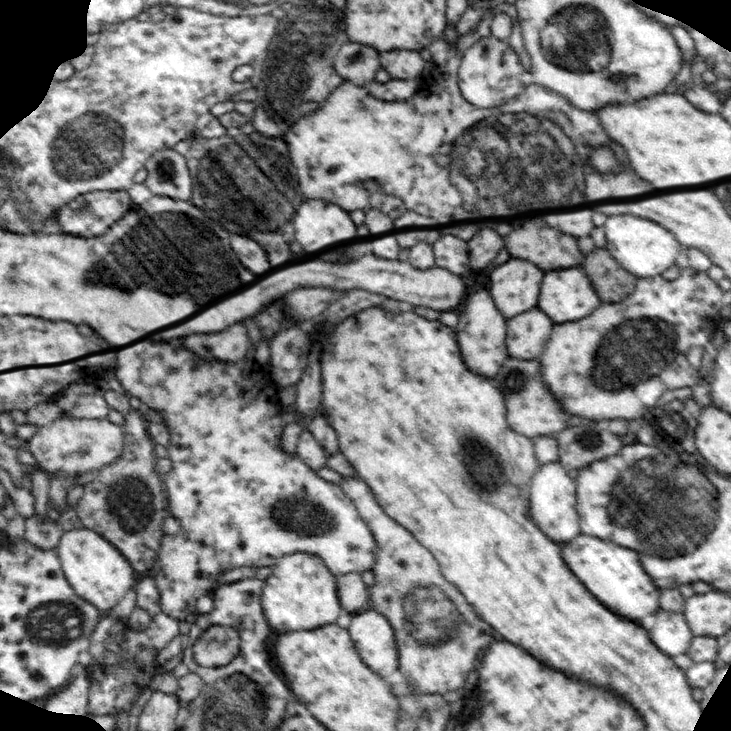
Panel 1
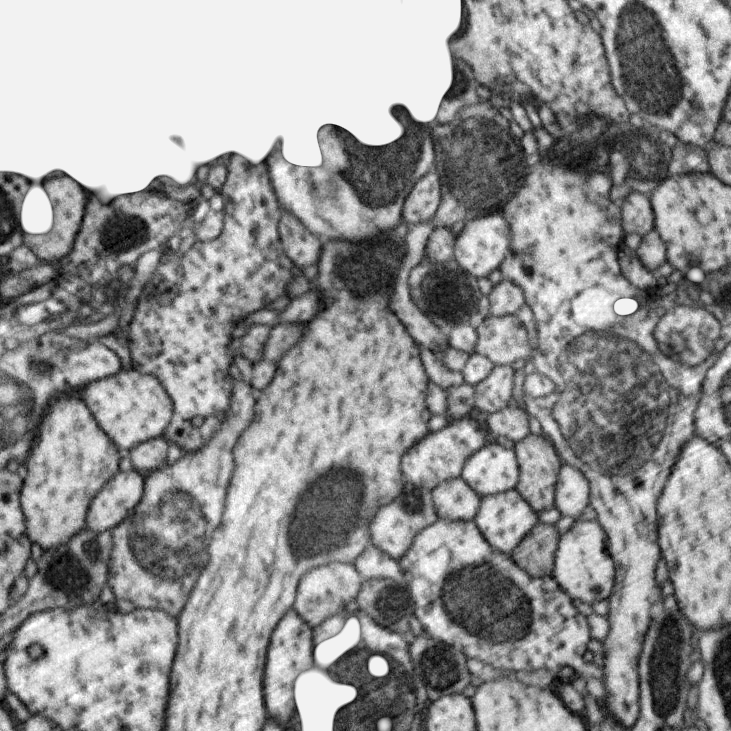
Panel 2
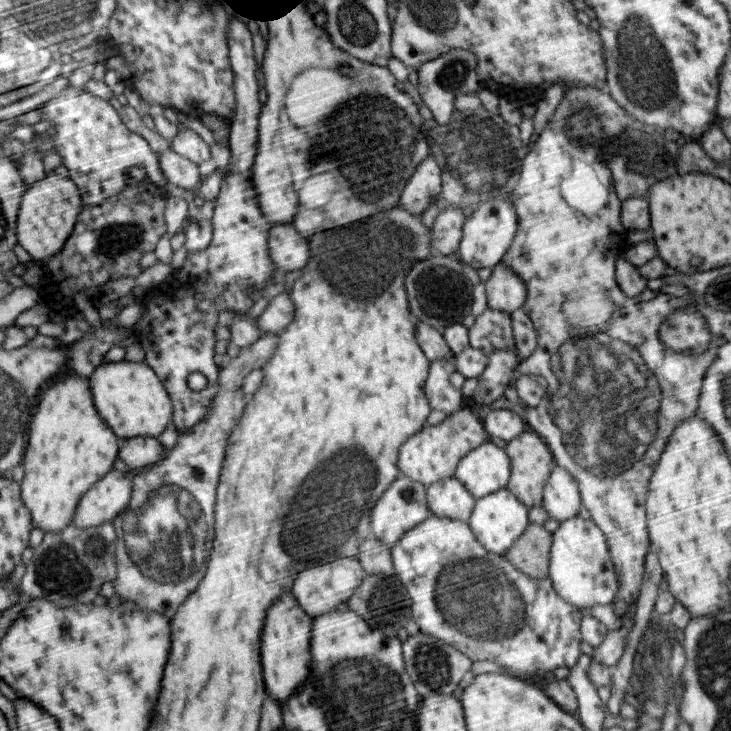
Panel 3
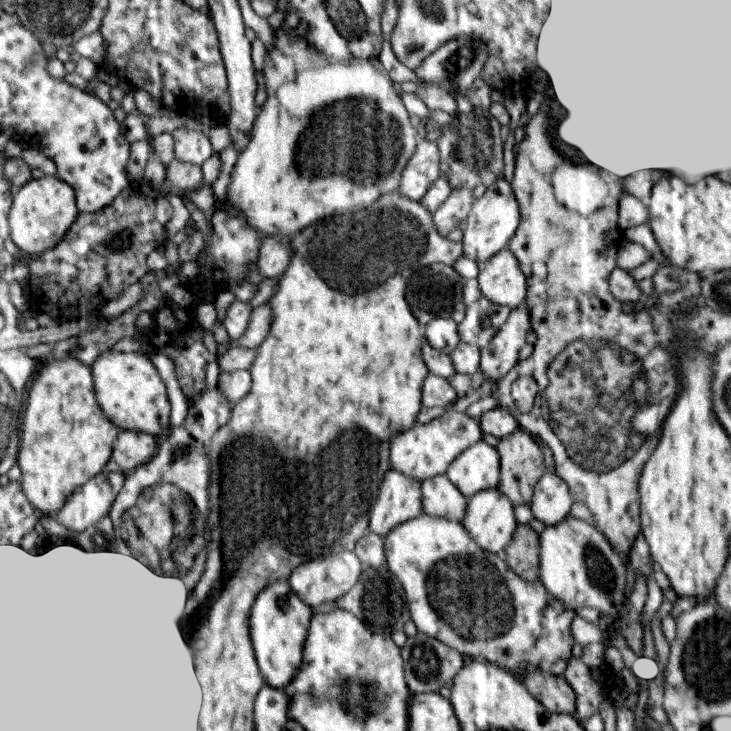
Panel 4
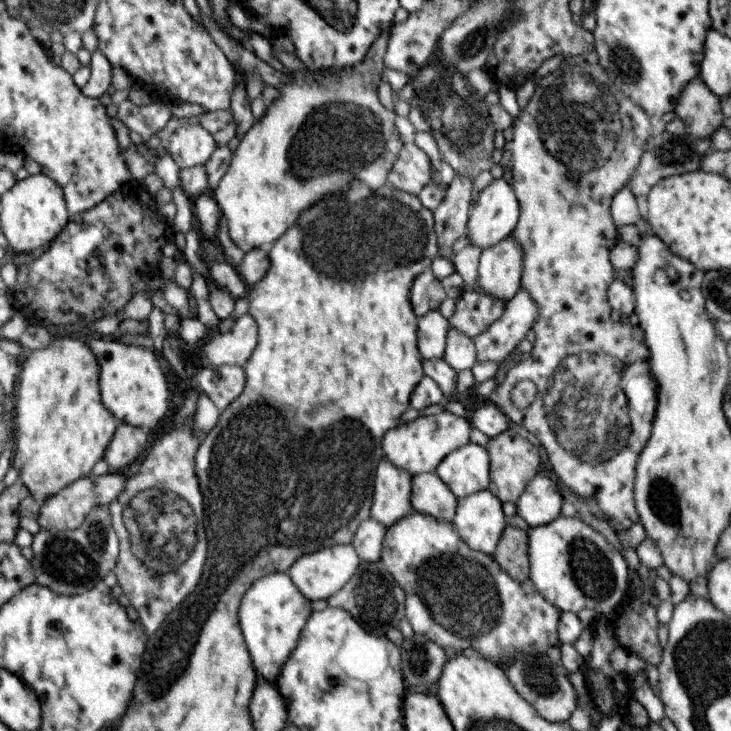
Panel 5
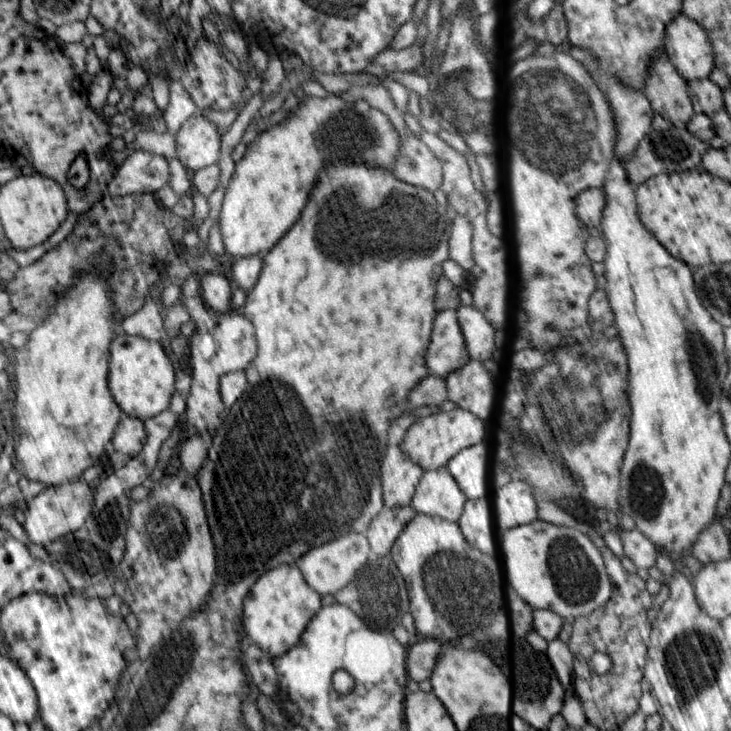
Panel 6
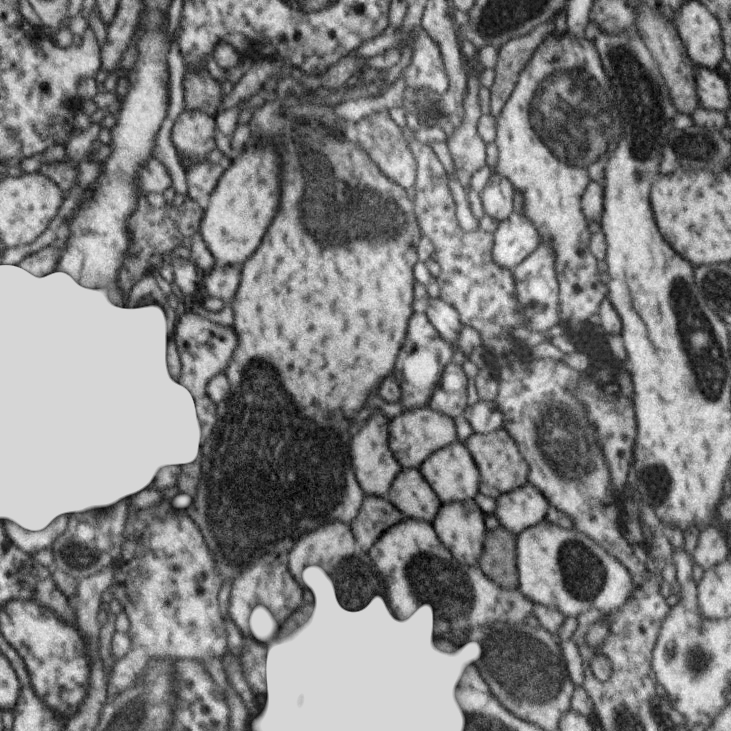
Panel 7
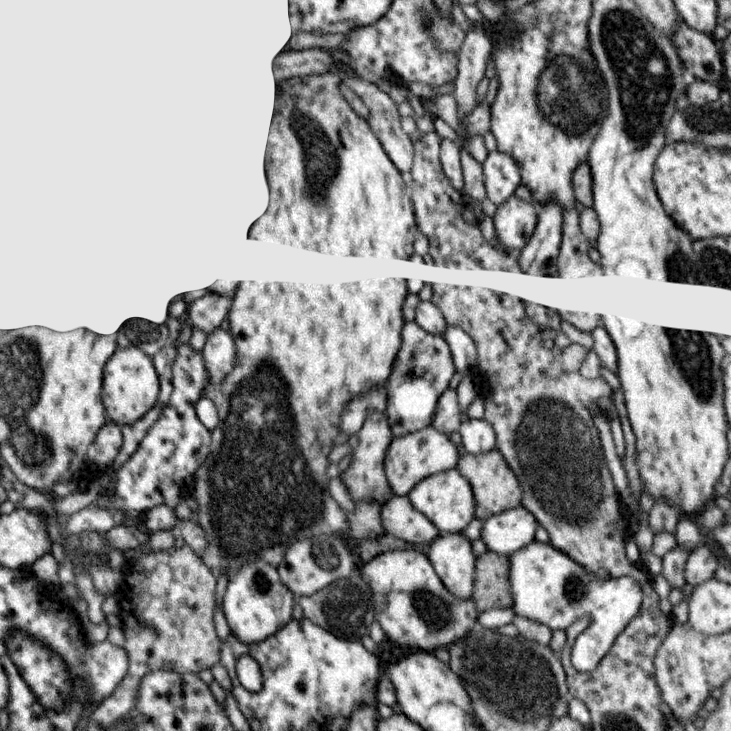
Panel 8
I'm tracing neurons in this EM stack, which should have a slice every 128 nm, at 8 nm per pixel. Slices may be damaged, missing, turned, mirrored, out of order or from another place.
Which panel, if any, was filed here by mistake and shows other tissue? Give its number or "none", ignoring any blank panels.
none

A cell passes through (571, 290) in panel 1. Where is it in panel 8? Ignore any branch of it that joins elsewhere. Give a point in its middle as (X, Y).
(450, 553)

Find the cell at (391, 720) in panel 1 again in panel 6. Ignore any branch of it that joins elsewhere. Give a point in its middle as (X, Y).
(66, 414)

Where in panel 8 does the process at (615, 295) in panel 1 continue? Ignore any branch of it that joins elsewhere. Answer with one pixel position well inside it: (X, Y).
(492, 584)

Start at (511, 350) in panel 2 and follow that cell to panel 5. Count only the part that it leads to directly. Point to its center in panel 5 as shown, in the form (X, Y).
(474, 314)

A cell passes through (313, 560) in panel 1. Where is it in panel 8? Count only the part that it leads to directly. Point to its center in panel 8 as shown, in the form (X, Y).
(133, 386)

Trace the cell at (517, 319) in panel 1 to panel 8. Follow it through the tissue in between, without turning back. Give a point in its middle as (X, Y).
(400, 517)

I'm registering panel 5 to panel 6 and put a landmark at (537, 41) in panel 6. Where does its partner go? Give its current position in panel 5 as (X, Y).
(566, 41)

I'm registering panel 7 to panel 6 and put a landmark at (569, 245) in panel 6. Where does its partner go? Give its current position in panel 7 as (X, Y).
(587, 245)

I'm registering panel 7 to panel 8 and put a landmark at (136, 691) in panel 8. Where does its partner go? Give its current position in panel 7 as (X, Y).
(138, 676)

